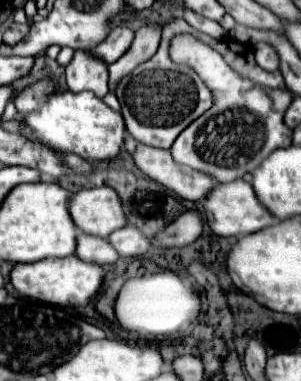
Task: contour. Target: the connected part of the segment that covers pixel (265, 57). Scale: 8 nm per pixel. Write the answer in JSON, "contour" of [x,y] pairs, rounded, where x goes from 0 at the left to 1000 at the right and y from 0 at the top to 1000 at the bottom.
{"contour":[[[857,113],[850,129],[844,129],[844,144],[850,144],[850,165],[870,181],[884,181],[884,186],[917,186],[924,181],[924,144],[884,113]]]}

